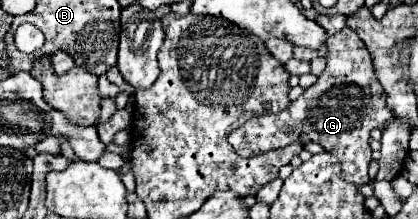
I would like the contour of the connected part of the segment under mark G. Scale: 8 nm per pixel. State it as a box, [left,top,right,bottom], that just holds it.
[230,28,394,184]

